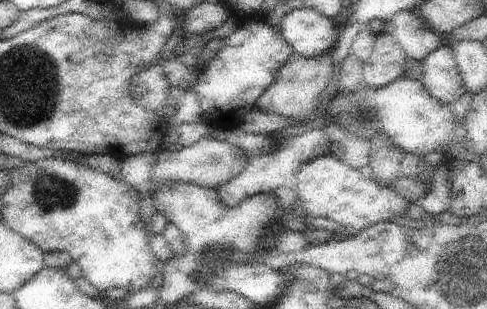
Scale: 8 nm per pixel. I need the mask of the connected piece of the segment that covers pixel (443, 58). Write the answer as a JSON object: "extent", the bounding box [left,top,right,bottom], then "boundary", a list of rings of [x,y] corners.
{"extent":[420,44,467,105],"boundary":[[[449,44],[435,50],[424,61],[423,67],[423,78],[420,82],[439,102],[452,105],[467,92],[456,64],[455,52]]]}

